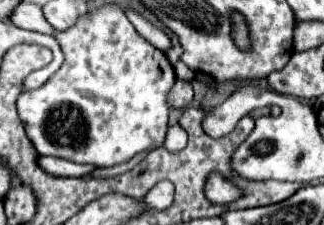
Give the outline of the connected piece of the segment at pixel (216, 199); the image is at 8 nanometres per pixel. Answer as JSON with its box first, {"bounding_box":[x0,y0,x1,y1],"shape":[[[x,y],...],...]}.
{"bounding_box":[205,171,243,205],"shape":[[[213,171],[209,177],[207,177],[207,183],[205,183],[205,197],[213,197],[213,203],[221,203],[221,205],[229,205],[237,199],[243,197],[241,189],[237,189],[229,179],[225,179],[223,173],[217,173]]]}

